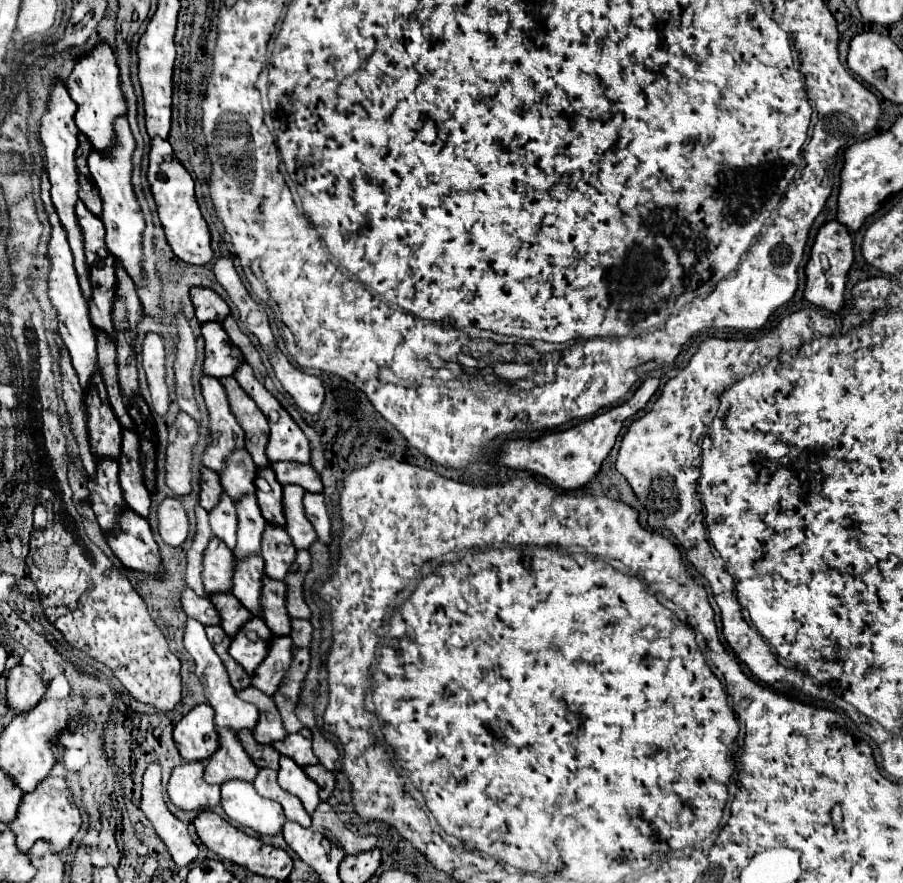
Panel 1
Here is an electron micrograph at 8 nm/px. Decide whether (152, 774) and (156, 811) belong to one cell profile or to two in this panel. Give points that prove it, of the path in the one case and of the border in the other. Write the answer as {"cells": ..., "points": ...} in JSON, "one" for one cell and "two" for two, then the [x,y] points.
{"cells":"one","points":[[154,793]]}

